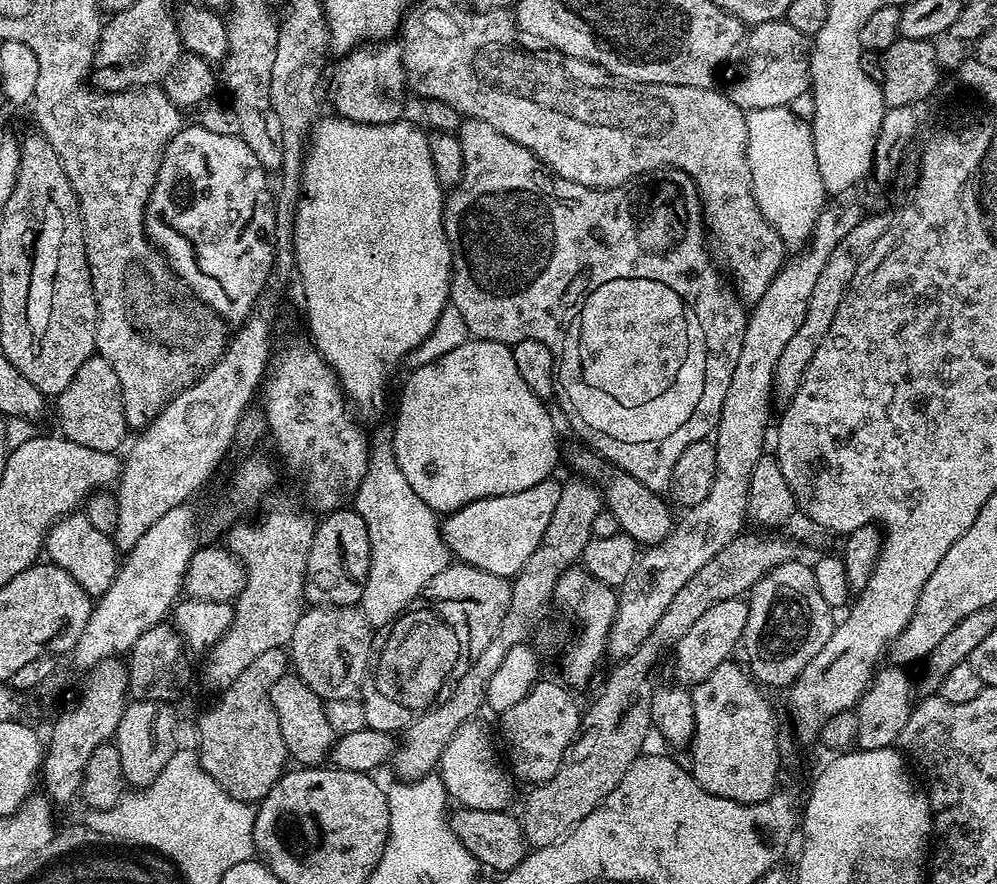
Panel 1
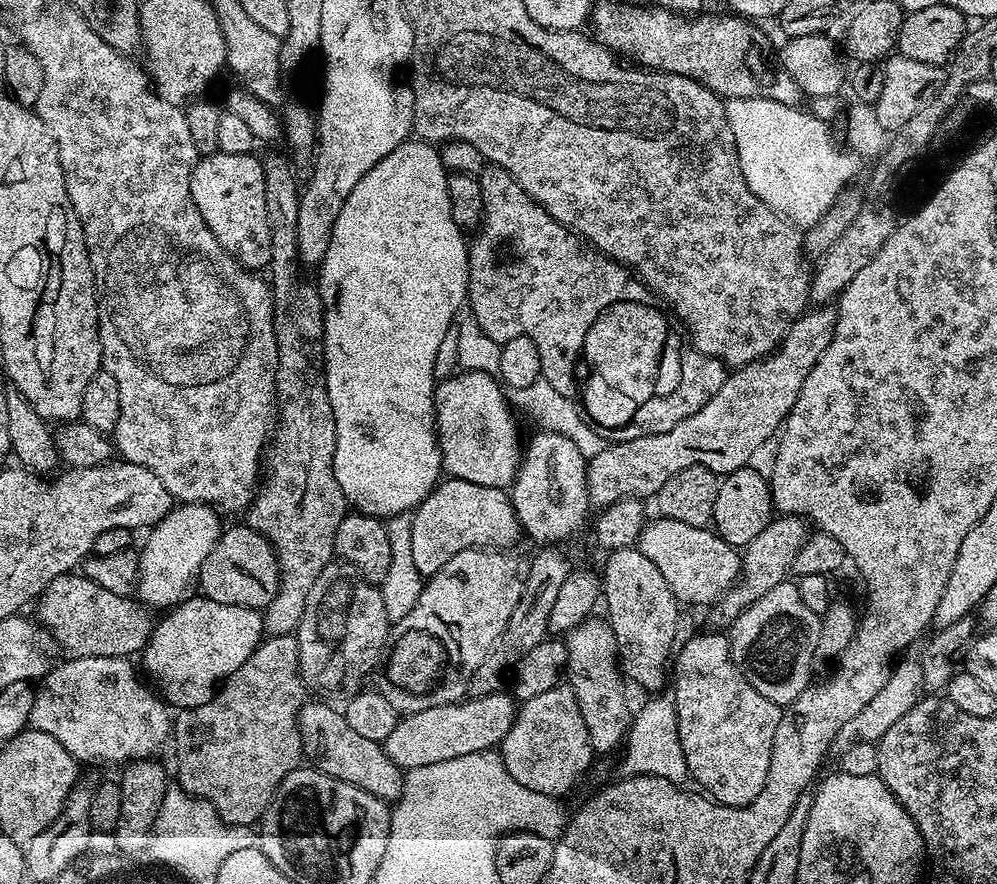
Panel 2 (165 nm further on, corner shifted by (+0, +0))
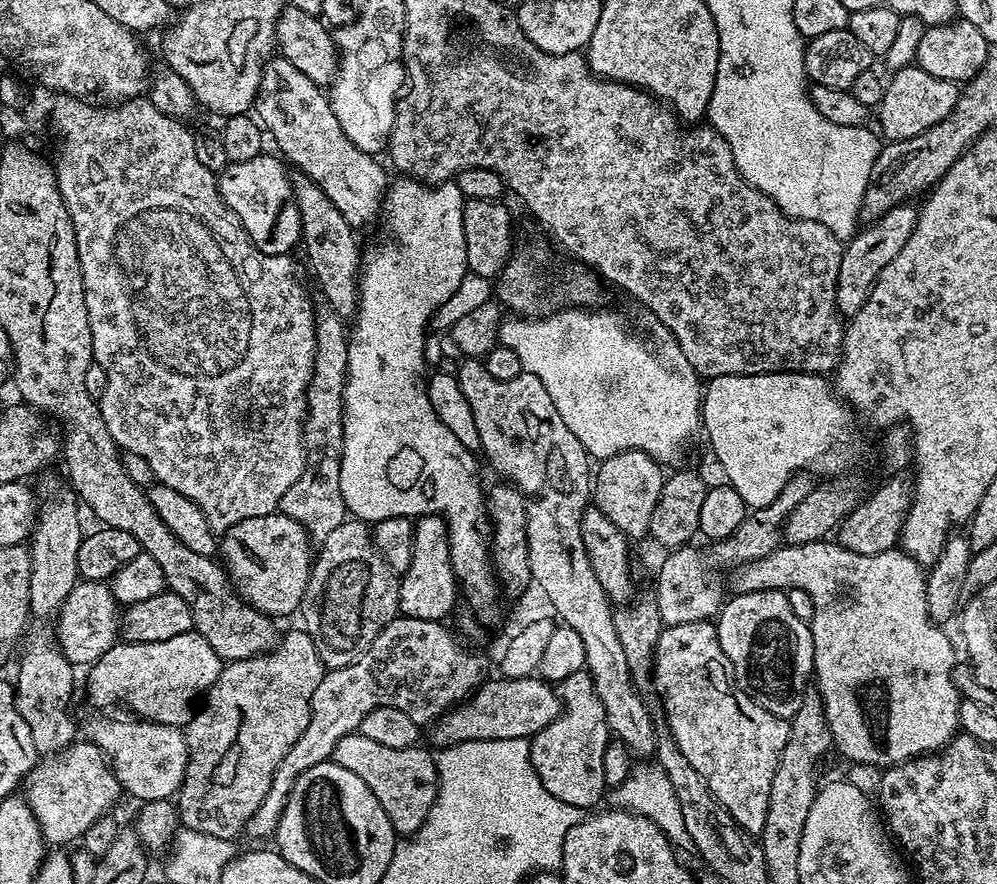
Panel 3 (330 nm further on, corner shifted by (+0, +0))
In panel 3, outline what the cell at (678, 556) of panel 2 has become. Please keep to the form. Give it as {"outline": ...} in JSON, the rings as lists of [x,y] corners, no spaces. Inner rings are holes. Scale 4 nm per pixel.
{"outline":[[[825,538],[810,544],[788,544],[775,548],[766,558],[760,558],[750,565],[741,567],[738,575],[740,575],[740,580],[730,584],[731,591],[738,596],[762,590],[778,592],[790,588],[806,590],[806,594],[810,594],[810,599],[814,601],[814,618],[810,621],[812,641],[814,642],[814,662],[812,663],[814,688],[820,693],[824,702],[824,713],[830,726],[835,751],[840,751],[845,756],[845,761],[853,764],[869,764],[881,770],[892,768],[896,764],[914,760],[918,756],[939,753],[958,734],[960,726],[958,706],[962,697],[959,688],[952,680],[952,673],[958,663],[958,657],[956,657],[955,650],[952,649],[951,638],[944,633],[945,629],[935,620],[928,618],[926,572],[920,563],[908,556],[907,552],[893,550],[882,554],[854,554],[852,550],[843,548],[839,542]]]}

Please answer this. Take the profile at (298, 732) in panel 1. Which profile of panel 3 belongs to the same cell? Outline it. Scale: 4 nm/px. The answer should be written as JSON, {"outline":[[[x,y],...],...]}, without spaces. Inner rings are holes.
{"outline":[[[358,731],[342,738],[342,742],[338,742],[332,751],[331,763],[358,774],[358,778],[370,786],[370,794],[382,802],[382,810],[386,810],[394,830],[404,838],[415,836],[426,822],[440,785],[435,755],[420,747],[393,750],[391,746],[381,746]]]}

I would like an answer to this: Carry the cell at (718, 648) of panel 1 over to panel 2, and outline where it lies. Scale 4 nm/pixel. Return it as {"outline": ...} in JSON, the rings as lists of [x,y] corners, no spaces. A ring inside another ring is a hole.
{"outline":[[[780,514],[772,519],[766,526],[766,530],[762,530],[762,534],[754,538],[754,542],[750,542],[742,549],[742,575],[716,601],[714,611],[717,618],[725,622],[737,620],[751,604],[758,602],[758,598],[762,598],[762,594],[774,590],[774,586],[785,583],[792,572],[794,558],[798,558],[798,550],[802,550],[809,535],[809,525],[799,516]]]}

